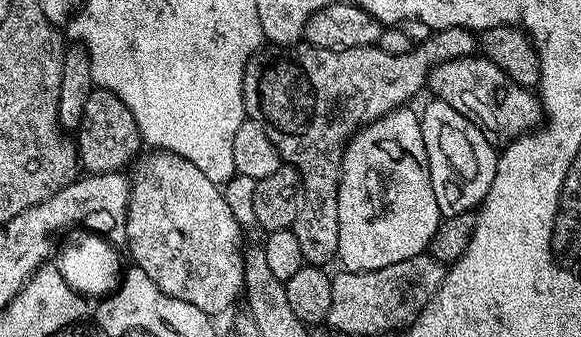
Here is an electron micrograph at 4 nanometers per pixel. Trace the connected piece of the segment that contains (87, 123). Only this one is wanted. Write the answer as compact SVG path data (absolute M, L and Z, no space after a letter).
M94 89L90 97L86 97L86 109L82 113L80 126L75 132L74 142L77 151L80 152L81 168L93 175L120 171L128 162L129 166L142 151L140 130L134 121L134 113L130 113L130 109L122 105L117 95L99 89Z

